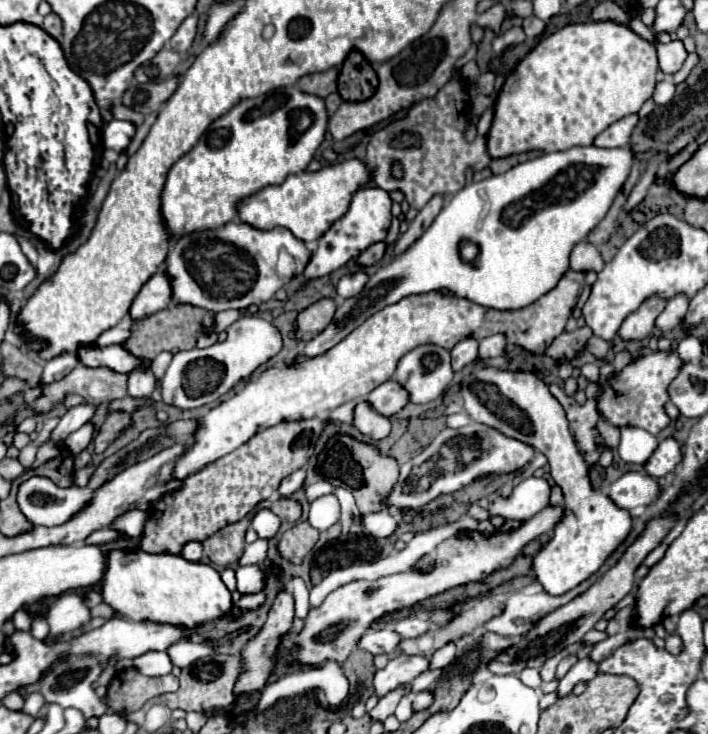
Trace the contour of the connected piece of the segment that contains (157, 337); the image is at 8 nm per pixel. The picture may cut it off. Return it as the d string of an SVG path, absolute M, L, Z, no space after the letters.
M174 303L150 317L144 317L140 321L134 321L130 331L138 331L134 339L130 339L130 351L134 357L144 359L142 369L148 369L152 359L162 353L162 351L172 351L172 349L194 349L196 341L200 335L208 333L214 329L214 319L206 309L200 307L186 307L186 303Z

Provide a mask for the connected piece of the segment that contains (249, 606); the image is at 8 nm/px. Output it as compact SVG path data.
M258 591L258 593L250 593L250 595L242 595L238 603L242 603L242 607L246 607L246 611L256 611L264 605L266 601L266 593Z

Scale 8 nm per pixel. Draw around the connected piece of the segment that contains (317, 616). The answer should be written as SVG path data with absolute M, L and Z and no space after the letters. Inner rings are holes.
M548 505L532 519L524 521L524 525L518 529L496 531L492 535L474 531L474 535L454 535L454 539L446 539L446 543L440 543L436 547L436 565L430 573L404 571L380 577L376 581L350 581L346 585L340 585L324 599L320 607L310 609L304 621L304 631L300 635L288 635L282 641L280 651L290 649L292 645L300 645L300 649L294 651L294 659L302 665L320 665L326 659L344 663L350 657L350 653L358 647L358 639L368 631L368 627L374 621L382 619L392 611L410 609L412 605L428 597L440 595L448 589L454 589L458 585L484 581L498 567L508 567L530 541L544 533L552 533L558 525L558 519L562 519L562 505Z

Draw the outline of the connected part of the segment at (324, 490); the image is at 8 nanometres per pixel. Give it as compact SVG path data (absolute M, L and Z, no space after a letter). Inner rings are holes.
M318 481L318 483L310 485L310 487L306 487L306 497L308 497L310 503L312 503L314 499L322 497L322 495L328 495L328 493L334 493L334 487L332 487L330 483L326 483L326 481Z

